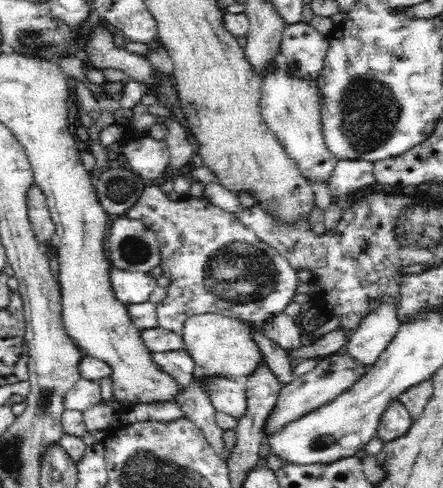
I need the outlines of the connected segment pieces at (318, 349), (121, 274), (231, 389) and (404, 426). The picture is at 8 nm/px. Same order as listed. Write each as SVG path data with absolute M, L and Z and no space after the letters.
M339 327L320 336L310 344L310 346L300 346L289 354L290 360L296 358L319 359L334 355L347 344L348 334L346 330Z
M112 268L110 277L114 295L126 306L148 302L148 298L158 287L156 278L146 272Z
M222 376L204 378L202 385L206 387L210 400L218 412L230 414L236 419L246 415L246 377L241 376L233 379Z
M398 399L392 400L382 413L376 436L385 443L396 440L410 430L412 423L411 411Z

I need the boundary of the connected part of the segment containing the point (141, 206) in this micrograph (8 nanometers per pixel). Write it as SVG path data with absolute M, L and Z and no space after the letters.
M148 183L138 203L128 209L125 216L144 222L144 225L148 226L158 238L163 275L171 281L167 287L167 296L156 304L160 328L181 335L184 321L189 316L206 313L234 317L248 327L258 325L263 328L263 324L270 320L272 315L282 312L296 296L294 294L300 282L297 278L299 272L292 268L289 260L259 240L251 228L238 224L236 215L212 204L206 195L170 200L158 185Z

